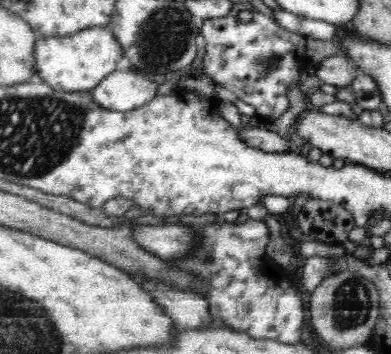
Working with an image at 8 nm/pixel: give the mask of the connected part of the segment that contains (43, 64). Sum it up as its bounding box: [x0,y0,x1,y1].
[34,22,122,91]

